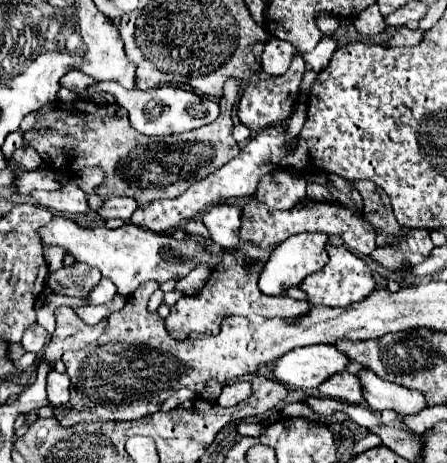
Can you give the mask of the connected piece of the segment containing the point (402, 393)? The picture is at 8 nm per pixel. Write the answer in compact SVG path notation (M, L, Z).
M363 371L359 375L359 379L363 379L363 385L365 385L363 395L365 395L367 405L373 411L389 409L389 411L395 411L401 419L405 419L427 407L425 397L415 389L407 389L397 383L383 381L377 375L373 375L371 371Z

